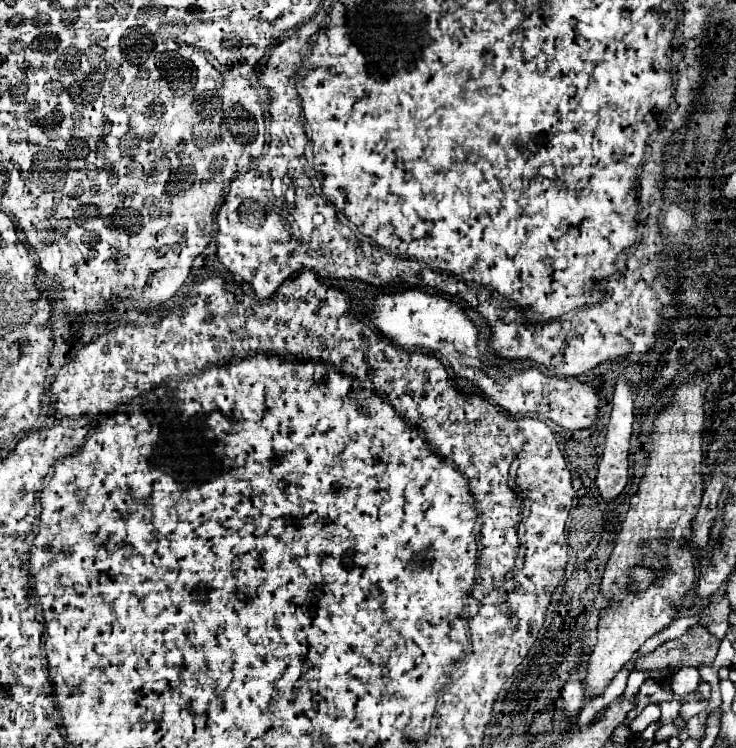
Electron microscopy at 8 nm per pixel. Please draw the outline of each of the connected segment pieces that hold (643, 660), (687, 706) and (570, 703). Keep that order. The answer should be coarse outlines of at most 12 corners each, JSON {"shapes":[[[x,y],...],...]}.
{"shapes":[[[704,625],[640,655],[632,671],[710,665],[720,639]],[[696,696],[688,699],[680,715],[688,721],[692,715],[702,712],[709,699],[698,701]],[[570,681],[562,689],[564,715],[576,717],[584,705],[582,681]]]}

